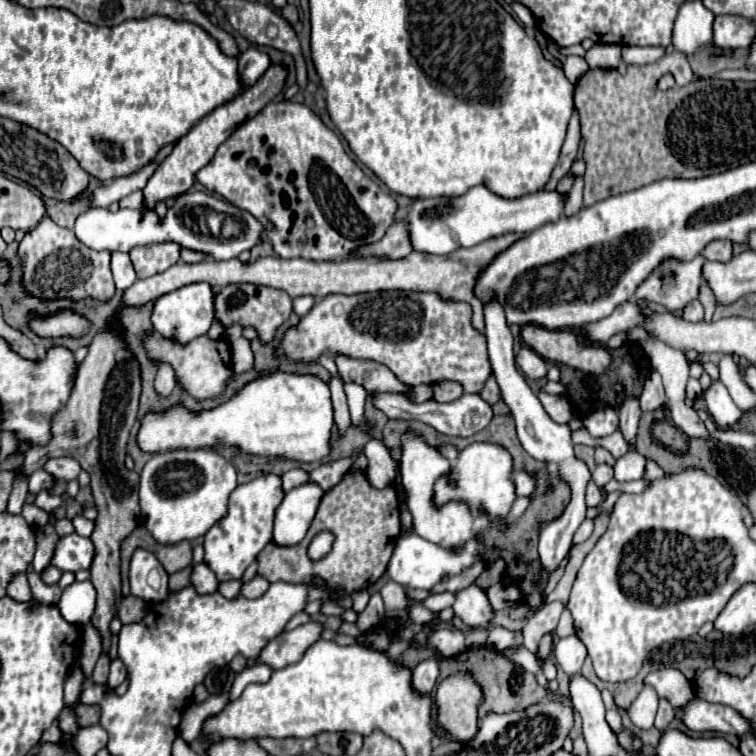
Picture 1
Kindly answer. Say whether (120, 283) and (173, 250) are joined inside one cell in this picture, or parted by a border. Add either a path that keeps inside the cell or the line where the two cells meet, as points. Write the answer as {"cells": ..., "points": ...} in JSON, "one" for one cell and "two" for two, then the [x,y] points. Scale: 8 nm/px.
{"cells":"two","points":[[129,252],[131,263],[133,264],[133,269],[137,274],[138,280]]}

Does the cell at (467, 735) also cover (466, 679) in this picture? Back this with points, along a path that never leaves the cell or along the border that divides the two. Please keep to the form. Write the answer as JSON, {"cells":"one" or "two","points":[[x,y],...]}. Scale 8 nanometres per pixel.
{"cells":"one","points":[[451,707]]}

